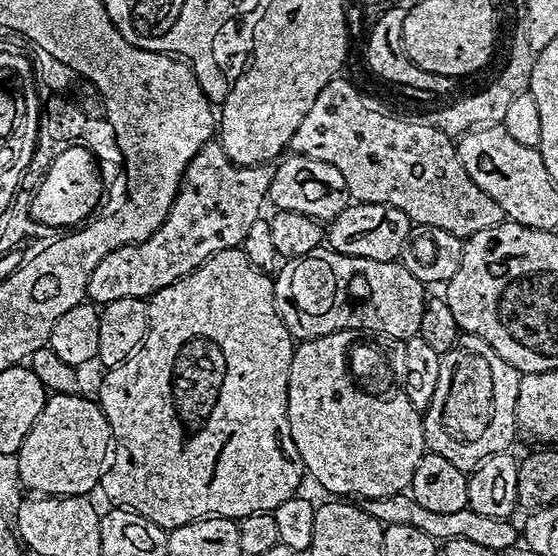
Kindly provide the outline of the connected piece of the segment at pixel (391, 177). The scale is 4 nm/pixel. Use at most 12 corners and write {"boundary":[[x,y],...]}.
{"boundary":[[345,76],[288,149],[462,240],[503,220],[438,126]]}

